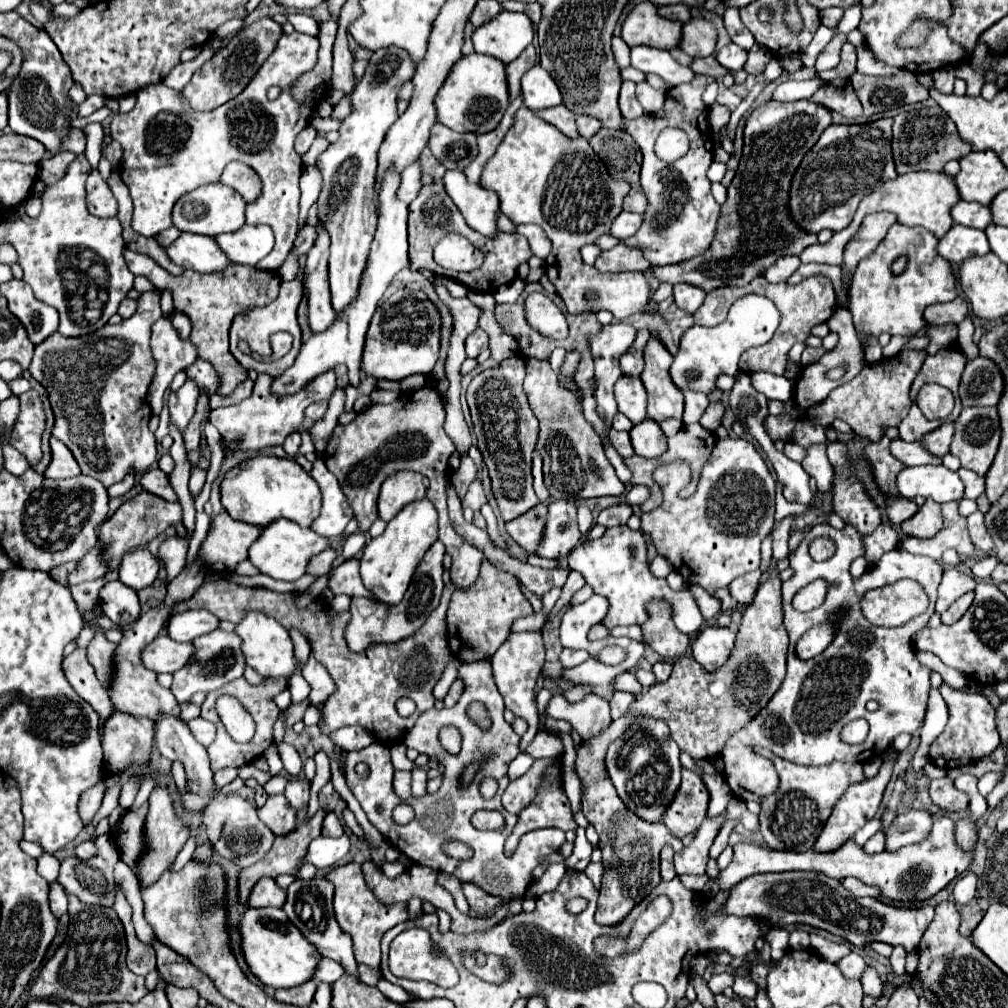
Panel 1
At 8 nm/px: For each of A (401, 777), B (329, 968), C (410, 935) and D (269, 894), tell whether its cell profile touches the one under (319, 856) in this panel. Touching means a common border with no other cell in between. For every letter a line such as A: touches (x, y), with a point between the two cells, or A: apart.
A: apart
B: apart
C: apart
D: apart

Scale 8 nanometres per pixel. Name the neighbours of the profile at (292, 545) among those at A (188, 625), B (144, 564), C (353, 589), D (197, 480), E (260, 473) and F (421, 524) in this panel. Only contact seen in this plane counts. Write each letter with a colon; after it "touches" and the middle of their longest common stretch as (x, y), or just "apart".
A: apart
B: apart
C: apart
D: apart
E: touches (286, 518)
F: apart

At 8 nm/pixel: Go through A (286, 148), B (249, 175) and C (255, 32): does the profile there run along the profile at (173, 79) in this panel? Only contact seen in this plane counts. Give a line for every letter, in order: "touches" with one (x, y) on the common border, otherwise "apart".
A: touches (170, 87)
B: apart
C: touches (196, 70)

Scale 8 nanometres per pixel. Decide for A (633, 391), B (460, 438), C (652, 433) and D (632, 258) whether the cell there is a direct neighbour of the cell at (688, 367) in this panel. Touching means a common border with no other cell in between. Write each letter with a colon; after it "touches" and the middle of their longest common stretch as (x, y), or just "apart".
A: apart
B: apart
C: apart
D: apart

